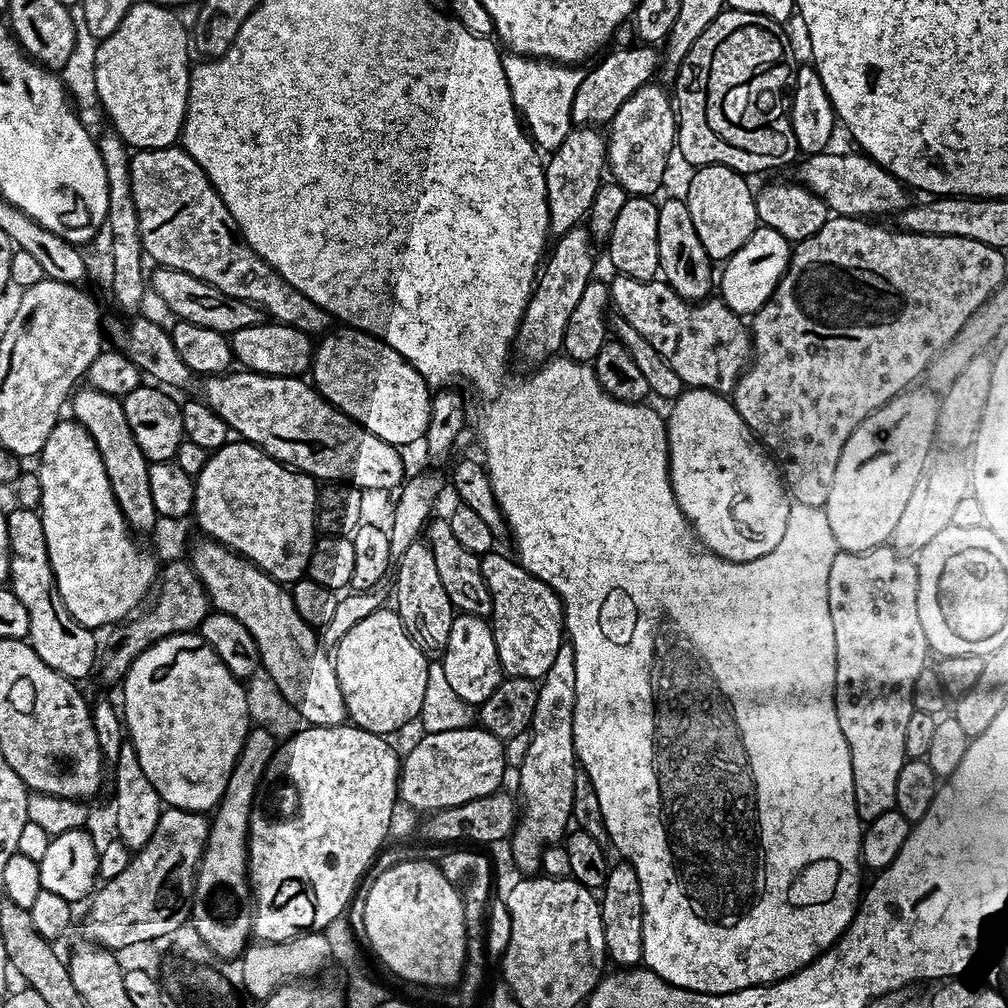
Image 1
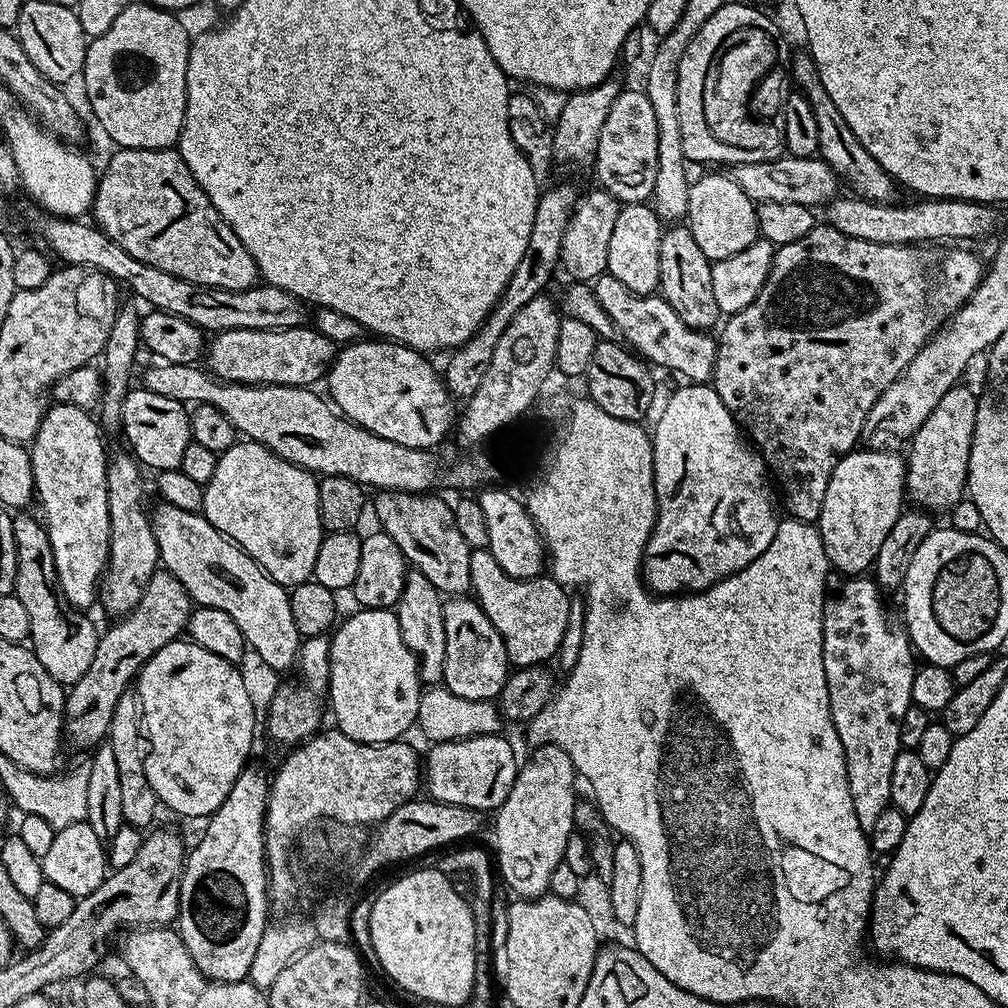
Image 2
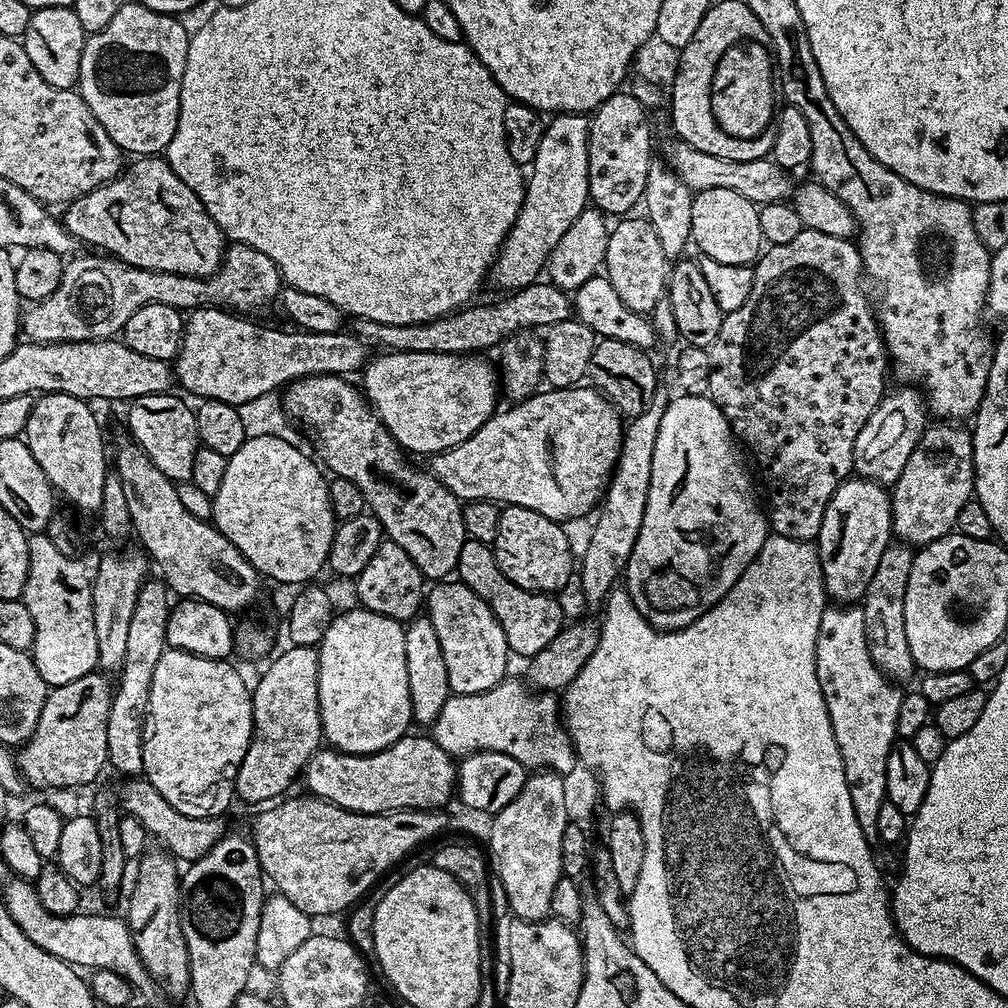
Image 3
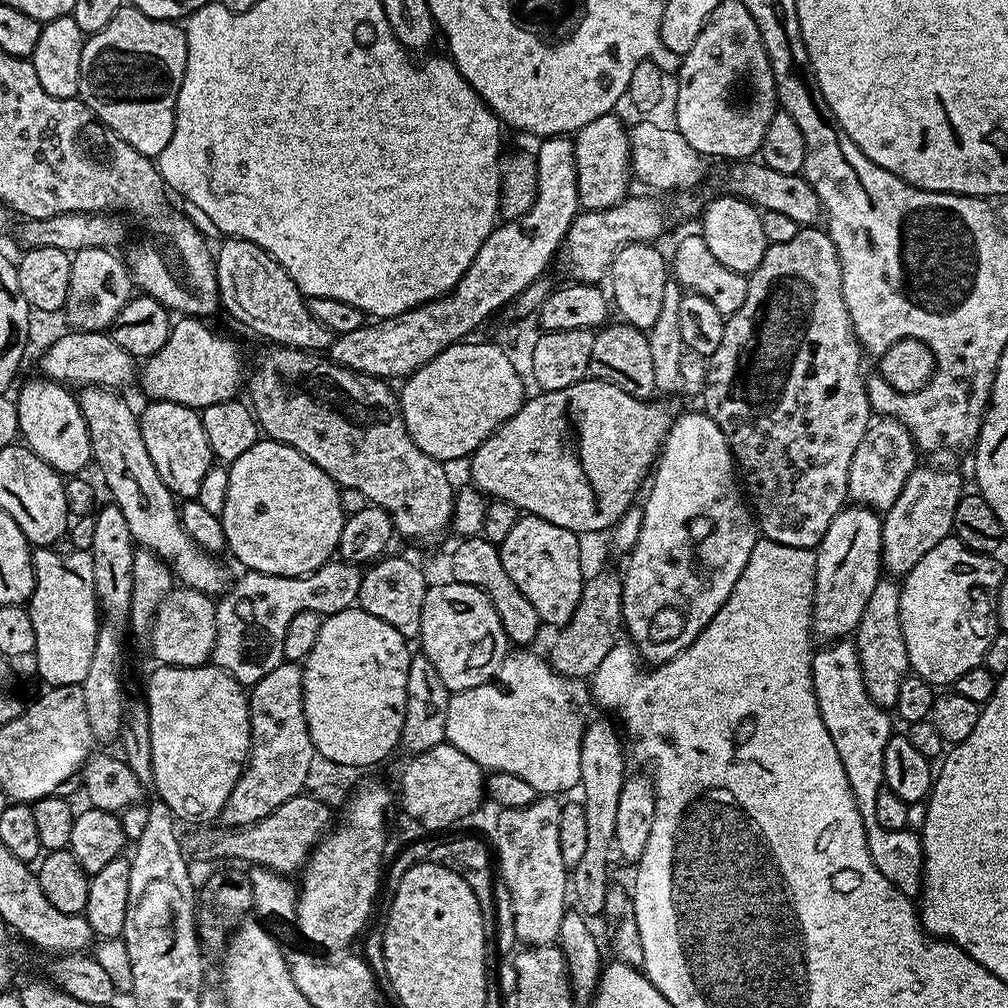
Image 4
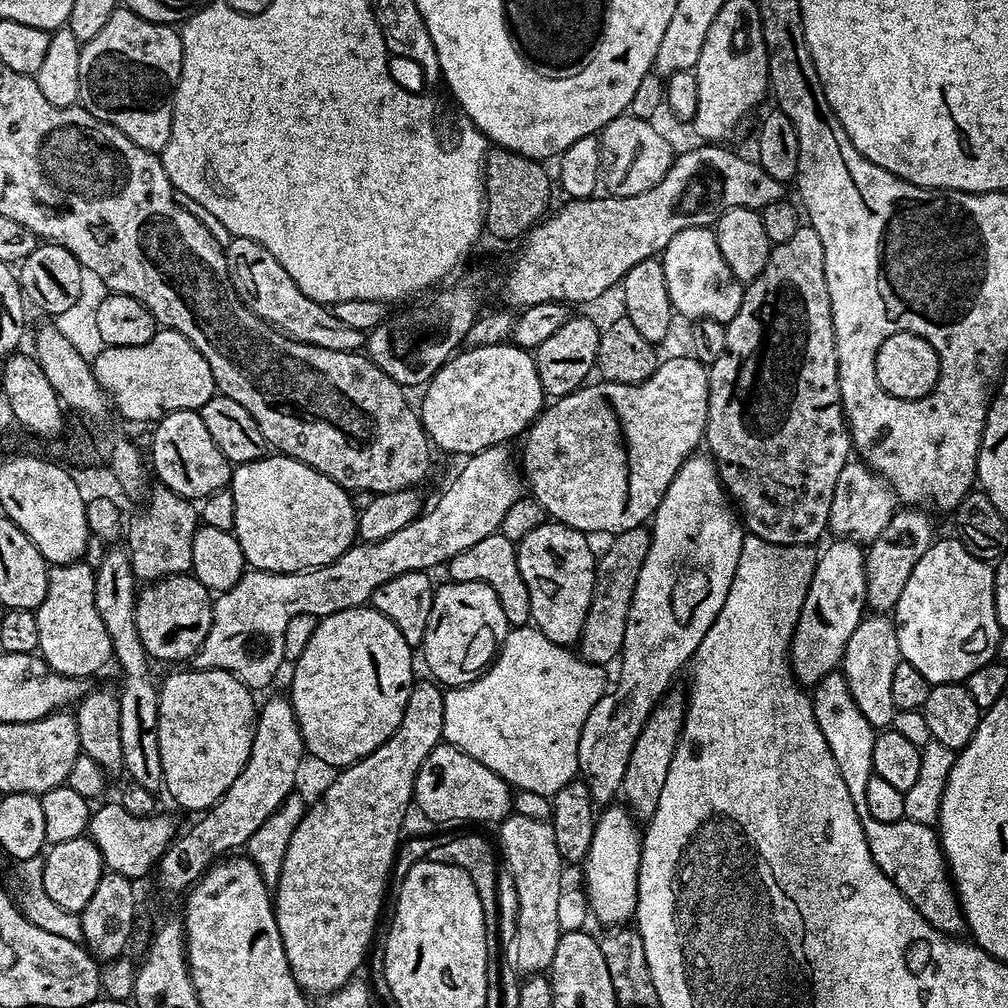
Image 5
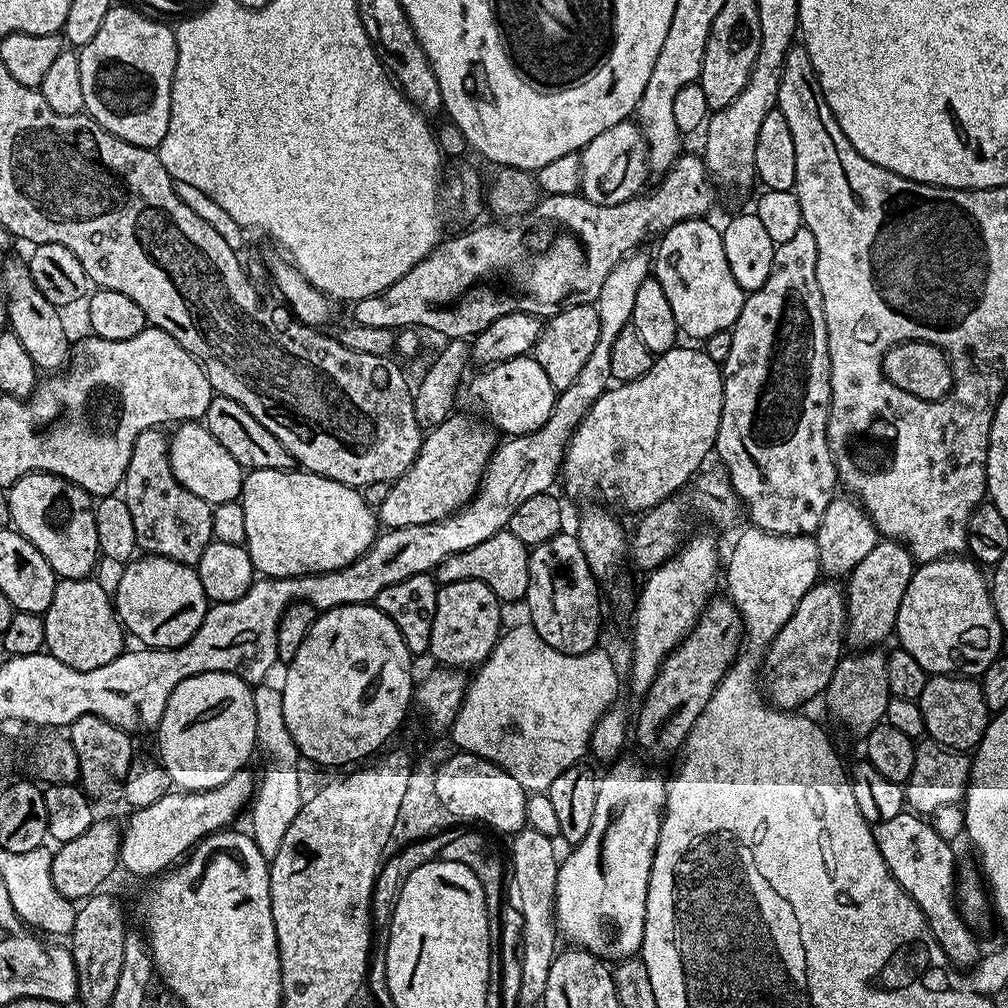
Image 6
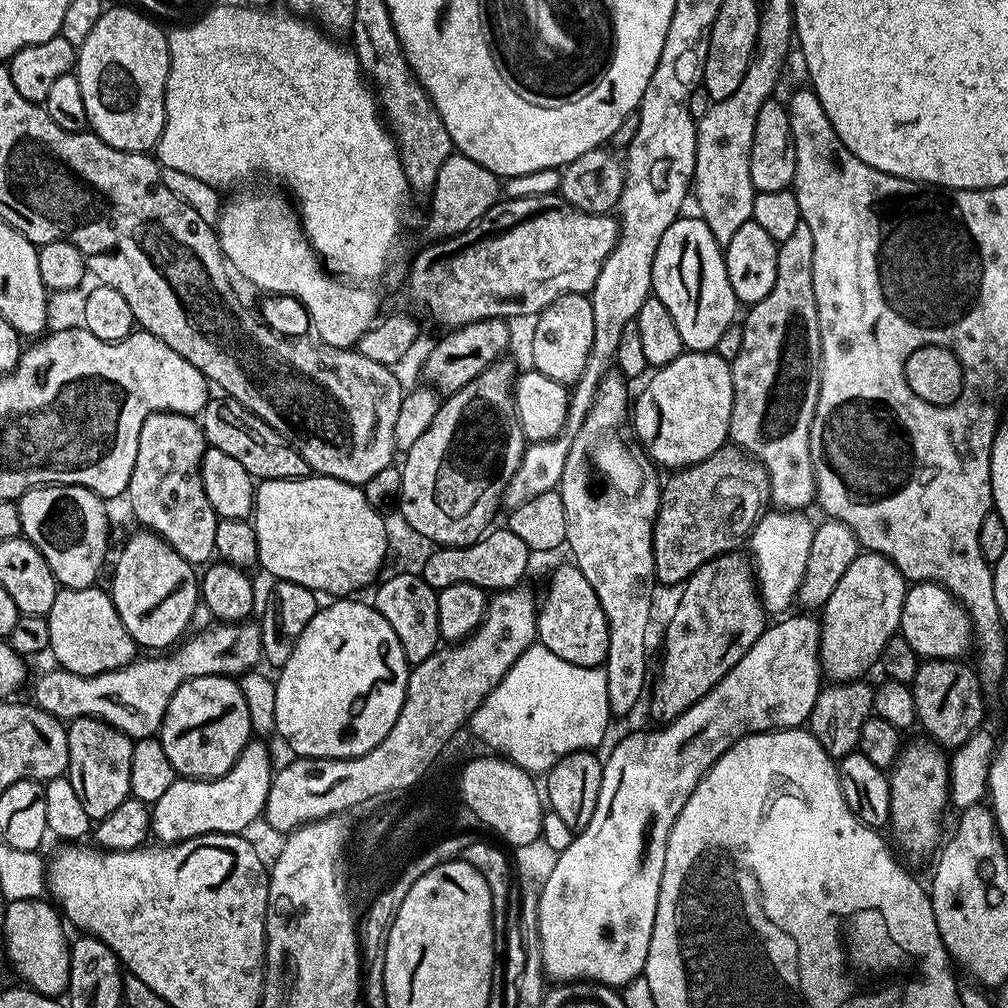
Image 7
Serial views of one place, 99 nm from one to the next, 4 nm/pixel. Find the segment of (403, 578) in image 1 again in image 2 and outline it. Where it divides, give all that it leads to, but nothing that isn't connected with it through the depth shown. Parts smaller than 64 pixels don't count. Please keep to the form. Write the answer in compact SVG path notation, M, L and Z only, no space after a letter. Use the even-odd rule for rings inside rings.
M412 570L406 578L402 598L395 606L398 630L402 630L402 642L416 656L416 669L420 672L420 683L436 686L443 681L446 666L446 626L444 625L444 600L442 593L426 578L426 574Z

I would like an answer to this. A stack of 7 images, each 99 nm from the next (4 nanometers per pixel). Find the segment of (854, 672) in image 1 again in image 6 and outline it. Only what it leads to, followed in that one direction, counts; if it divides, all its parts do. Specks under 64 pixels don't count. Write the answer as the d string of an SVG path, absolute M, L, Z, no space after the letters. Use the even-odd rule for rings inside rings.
M905 810L898 814L898 818L890 818L890 822L873 827L874 842L878 842L878 850L882 850L882 858L886 858L886 866L898 886L902 886L918 910L922 910L930 926L930 934L934 934L934 942L942 946L946 958L956 968L971 970L980 963L982 951L976 941L977 933L964 921L956 907L956 852L948 845L947 838L927 822L923 815Z

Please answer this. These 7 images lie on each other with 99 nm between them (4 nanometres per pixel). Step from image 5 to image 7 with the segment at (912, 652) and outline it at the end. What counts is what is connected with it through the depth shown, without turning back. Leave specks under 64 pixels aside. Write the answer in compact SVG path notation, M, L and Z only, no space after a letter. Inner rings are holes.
M913 583L904 593L904 605L902 606L902 618L900 619L899 635L914 646L917 656L929 660L960 660L963 652L973 647L974 637L972 634L972 619L964 605L950 595L940 584Z

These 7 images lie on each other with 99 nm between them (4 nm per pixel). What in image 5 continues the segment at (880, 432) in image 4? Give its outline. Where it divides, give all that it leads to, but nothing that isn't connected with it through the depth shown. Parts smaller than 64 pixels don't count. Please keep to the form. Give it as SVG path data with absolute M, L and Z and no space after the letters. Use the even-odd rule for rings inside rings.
M849 459L848 463L842 466L842 474L838 474L838 483L834 485L828 532L857 542L871 542L874 538L878 538L878 534L882 534L886 526L890 526L897 508L898 501L888 481L883 480L859 459Z

